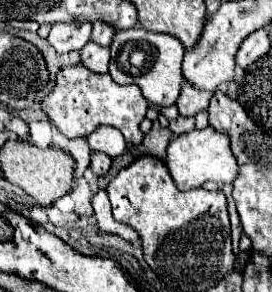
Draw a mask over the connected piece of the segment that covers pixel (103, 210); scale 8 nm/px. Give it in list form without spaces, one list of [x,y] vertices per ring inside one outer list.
[[[99,191],[93,195],[91,199],[93,203],[93,209],[95,209],[95,219],[97,219],[97,225],[101,227],[101,231],[105,233],[113,233],[113,235],[119,235],[123,239],[127,239],[129,243],[135,243],[139,239],[139,235],[129,227],[129,225],[123,225],[119,221],[115,221],[113,213],[111,213],[111,203],[109,203],[109,197],[105,191]]]

